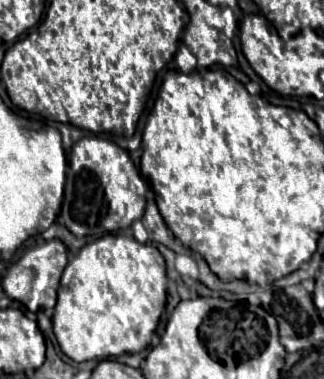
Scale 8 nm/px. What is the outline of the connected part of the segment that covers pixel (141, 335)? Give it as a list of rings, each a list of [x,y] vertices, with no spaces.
[[[107,234],[79,250],[67,264],[53,314],[55,338],[61,352],[75,362],[145,350],[165,312],[165,258],[151,244]]]

